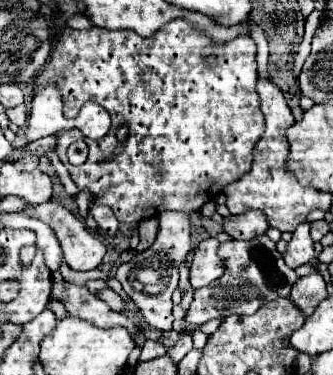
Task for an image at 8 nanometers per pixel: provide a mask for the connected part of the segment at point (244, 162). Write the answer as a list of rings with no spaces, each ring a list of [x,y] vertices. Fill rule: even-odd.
[[[171,20],[149,38],[141,38],[131,30],[63,30],[47,66],[43,66],[35,80],[35,90],[55,82],[63,94],[65,118],[77,118],[85,102],[95,102],[111,114],[111,130],[101,140],[85,138],[79,128],[57,134],[59,142],[55,152],[69,170],[73,182],[81,190],[89,190],[97,202],[109,206],[121,224],[141,222],[163,210],[201,210],[201,206],[227,184],[251,170],[253,148],[263,136],[265,120],[255,90],[255,52],[257,44],[249,36],[237,36],[231,42],[215,44],[193,30],[187,20]],[[121,124],[129,124],[129,138],[125,142],[119,142],[115,136]],[[75,140],[85,140],[89,146],[89,156],[81,166],[73,166],[67,160],[67,146]]]

